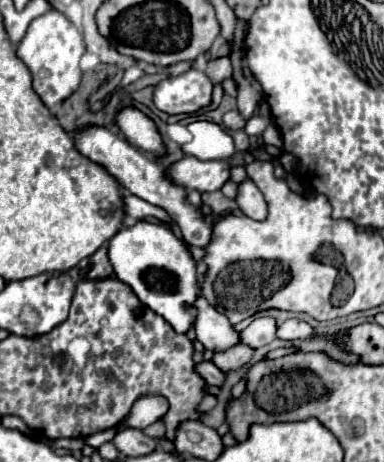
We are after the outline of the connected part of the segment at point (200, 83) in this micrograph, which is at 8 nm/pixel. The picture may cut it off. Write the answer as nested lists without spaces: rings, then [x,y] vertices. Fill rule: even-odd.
[[[189,69],[187,73],[159,81],[155,85],[155,91],[153,91],[153,103],[159,111],[163,111],[167,115],[183,115],[183,113],[193,115],[199,109],[205,109],[205,107],[211,105],[211,93],[213,93],[211,79],[199,69]]]

